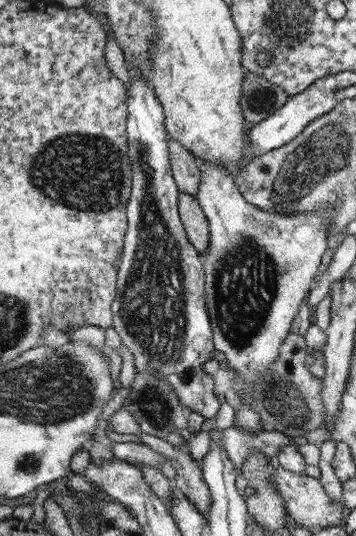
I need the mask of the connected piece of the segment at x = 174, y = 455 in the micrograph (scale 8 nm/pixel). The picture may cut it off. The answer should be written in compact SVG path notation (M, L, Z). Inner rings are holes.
M143 433L138 434L138 439L144 446L150 447L157 453L162 453L172 462L176 469L174 487L185 495L190 503L195 504L205 519L209 519L211 493L208 491L208 485L203 481L201 464L192 460L190 453L183 452L179 445L172 445L164 439Z

